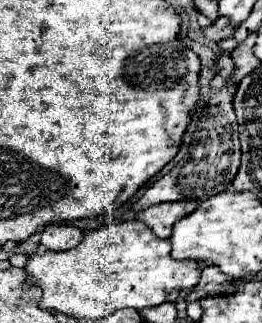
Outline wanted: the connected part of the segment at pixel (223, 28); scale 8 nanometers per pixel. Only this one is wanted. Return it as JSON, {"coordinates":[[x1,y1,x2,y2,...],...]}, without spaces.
{"coordinates":[[220,16,212,26,204,28,202,34,208,38,208,40,224,40,224,38,230,38,232,34,236,32,236,28,228,28,228,20,224,20,224,16]]}

